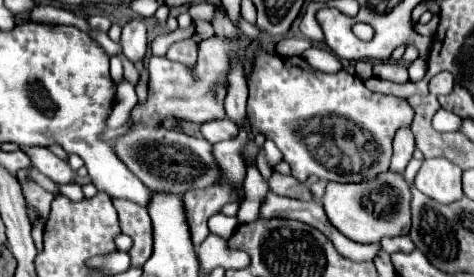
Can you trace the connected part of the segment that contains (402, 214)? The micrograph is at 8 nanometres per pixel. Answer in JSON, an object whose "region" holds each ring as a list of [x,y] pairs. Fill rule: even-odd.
{"region":[[[388,170],[386,174],[378,174],[376,180],[364,180],[360,184],[328,182],[326,188],[328,190],[322,198],[326,216],[332,222],[332,226],[338,228],[346,238],[360,242],[360,244],[374,244],[374,242],[380,242],[384,236],[406,236],[410,232],[410,226],[412,226],[410,200],[412,200],[412,194],[410,194],[410,186],[402,174]],[[384,186],[390,186],[394,190],[394,202],[392,202],[392,210],[386,216],[380,216],[380,214],[376,214],[364,206],[364,198],[368,198],[374,190],[380,190]]]}

